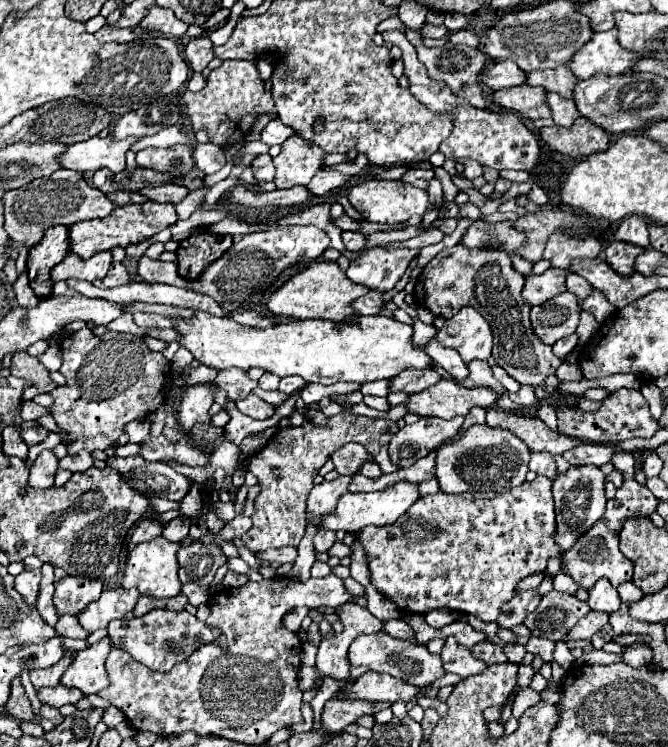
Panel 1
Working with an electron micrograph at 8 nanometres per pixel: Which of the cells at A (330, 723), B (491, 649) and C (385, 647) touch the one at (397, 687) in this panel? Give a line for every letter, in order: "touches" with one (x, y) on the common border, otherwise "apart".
A: touches (365, 700)
B: apart
C: touches (395, 677)

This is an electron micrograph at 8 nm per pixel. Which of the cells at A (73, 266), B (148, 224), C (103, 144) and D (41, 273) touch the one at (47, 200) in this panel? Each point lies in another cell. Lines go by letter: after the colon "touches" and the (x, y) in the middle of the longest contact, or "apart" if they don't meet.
A: apart
B: touches (93, 219)
C: touches (72, 169)
D: touches (48, 228)

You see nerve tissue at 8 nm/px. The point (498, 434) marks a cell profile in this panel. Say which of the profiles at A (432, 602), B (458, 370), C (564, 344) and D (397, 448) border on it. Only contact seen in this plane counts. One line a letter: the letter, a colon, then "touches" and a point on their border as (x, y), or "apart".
A: touches (479, 496)
B: apart
C: apart
D: touches (442, 444)

